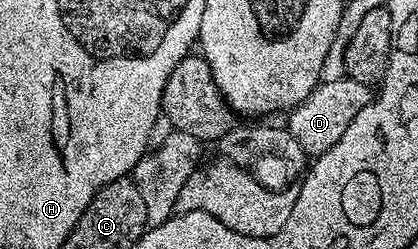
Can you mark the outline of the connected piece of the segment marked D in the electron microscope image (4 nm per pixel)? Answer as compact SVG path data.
M344 77L336 81L320 81L315 87L315 91L307 97L299 106L290 111L291 118L285 122L285 126L290 130L298 144L307 156L318 156L324 154L337 140L341 140L345 128L353 124L357 112L371 103L373 97L372 87L361 84L357 80Z

